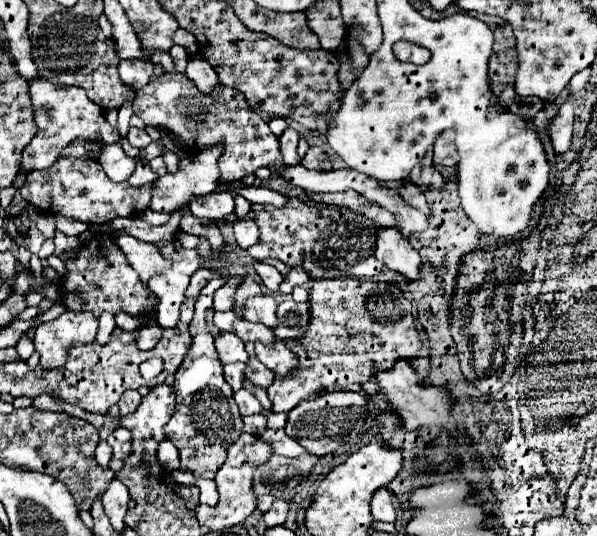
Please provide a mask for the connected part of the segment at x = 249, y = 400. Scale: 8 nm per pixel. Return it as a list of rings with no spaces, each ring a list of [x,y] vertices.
[[[241,389],[233,395],[235,403],[239,405],[239,413],[245,417],[245,415],[253,415],[253,413],[261,413],[263,407],[261,403],[257,401],[257,397],[249,391],[249,389]]]

